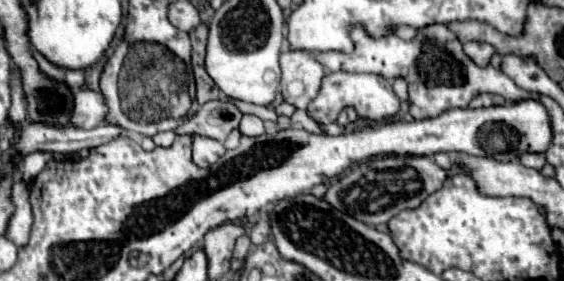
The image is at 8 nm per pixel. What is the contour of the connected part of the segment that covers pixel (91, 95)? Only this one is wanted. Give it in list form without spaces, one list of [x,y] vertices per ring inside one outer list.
[[[79,90],[75,94],[75,110],[71,116],[71,124],[79,128],[95,128],[107,116],[107,104],[101,92]]]

